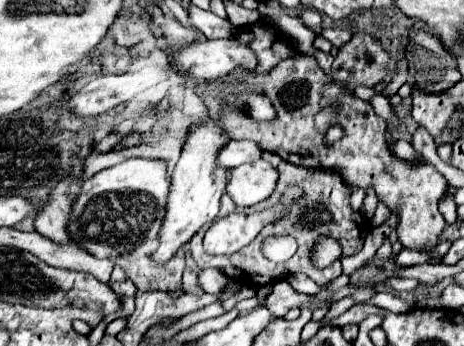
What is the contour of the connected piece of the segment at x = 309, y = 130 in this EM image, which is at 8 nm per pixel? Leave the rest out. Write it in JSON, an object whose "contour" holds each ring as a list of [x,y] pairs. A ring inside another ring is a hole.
{"contour":[[[300,55],[294,59],[280,61],[270,75],[260,77],[248,77],[240,89],[252,87],[254,91],[262,91],[270,97],[272,105],[276,107],[276,119],[272,121],[254,121],[244,113],[228,111],[222,115],[222,107],[218,99],[204,97],[208,103],[208,113],[212,113],[214,119],[222,119],[222,125],[226,127],[228,135],[232,139],[252,139],[256,141],[264,151],[278,153],[284,161],[314,167],[314,169],[330,169],[338,171],[340,177],[352,185],[362,189],[374,189],[378,199],[398,215],[396,235],[398,241],[404,247],[432,253],[438,247],[438,239],[446,227],[446,221],[442,213],[438,211],[440,201],[446,197],[448,181],[426,161],[404,161],[390,153],[386,147],[386,123],[382,117],[376,115],[372,105],[368,101],[358,99],[356,95],[348,93],[340,85],[336,85],[324,71],[320,69],[318,61],[308,55]],[[326,105],[340,105],[340,115],[336,119],[338,125],[344,127],[346,135],[344,139],[324,145],[322,133],[314,127],[314,115]]]}

